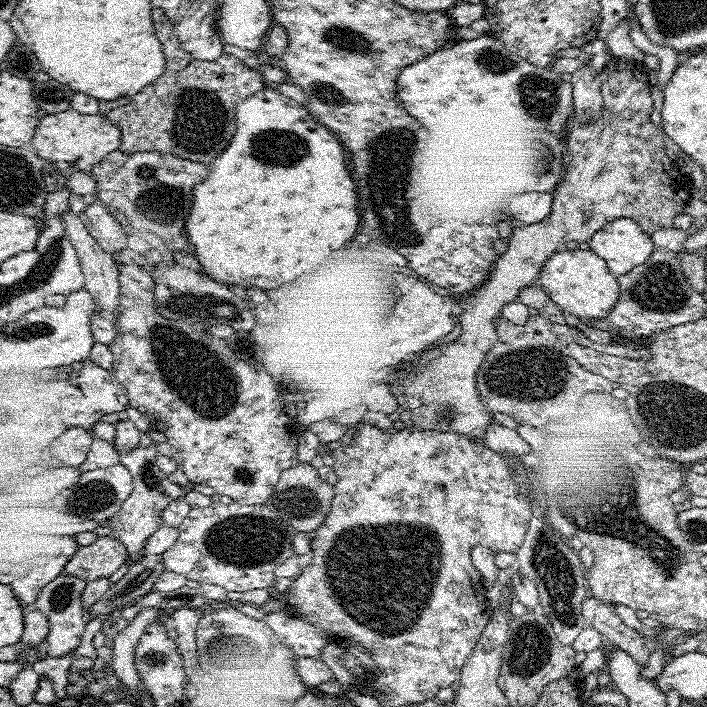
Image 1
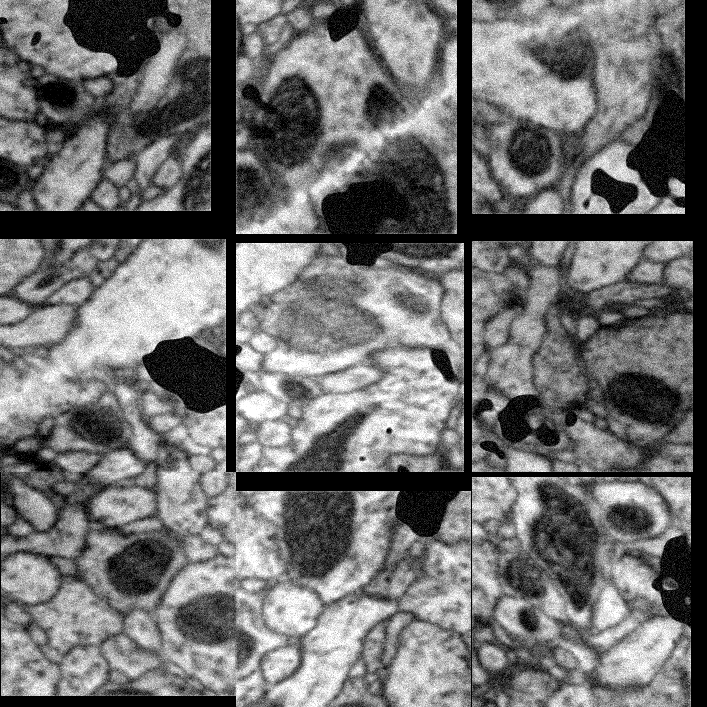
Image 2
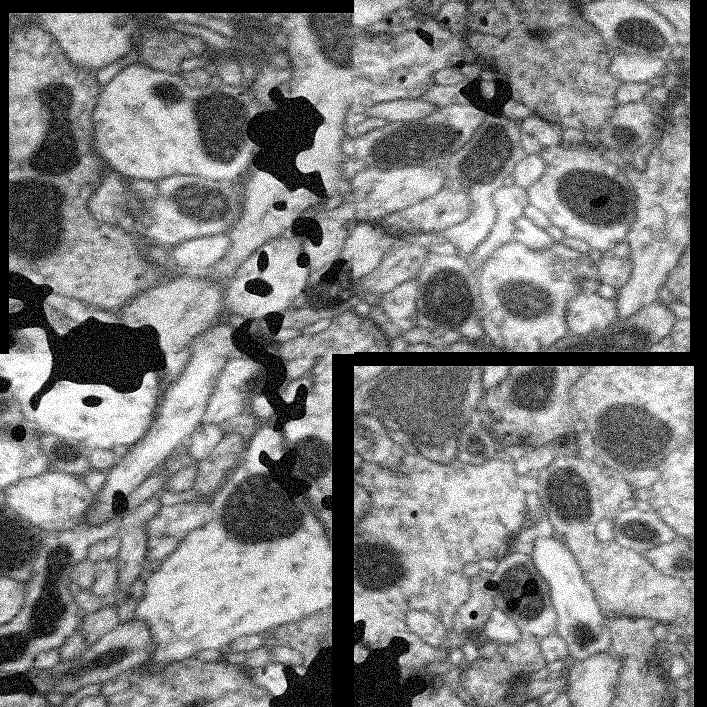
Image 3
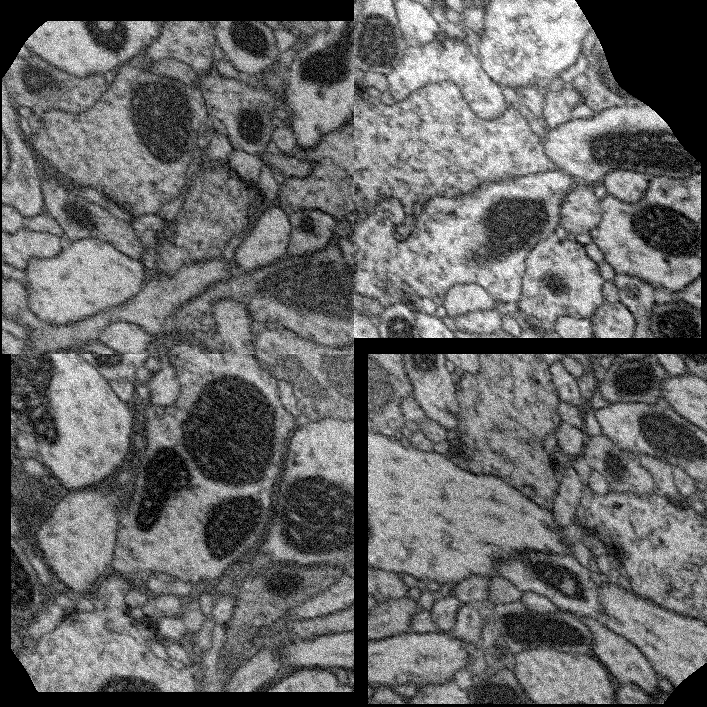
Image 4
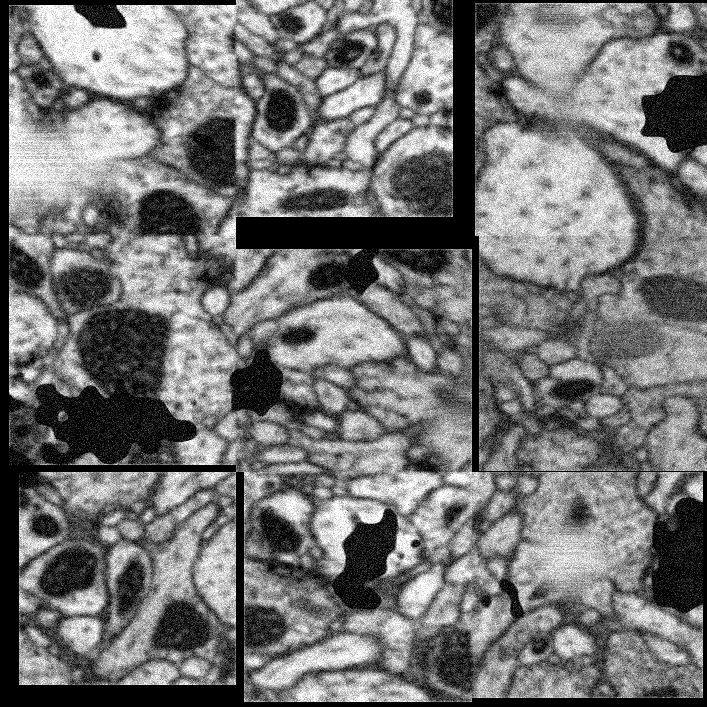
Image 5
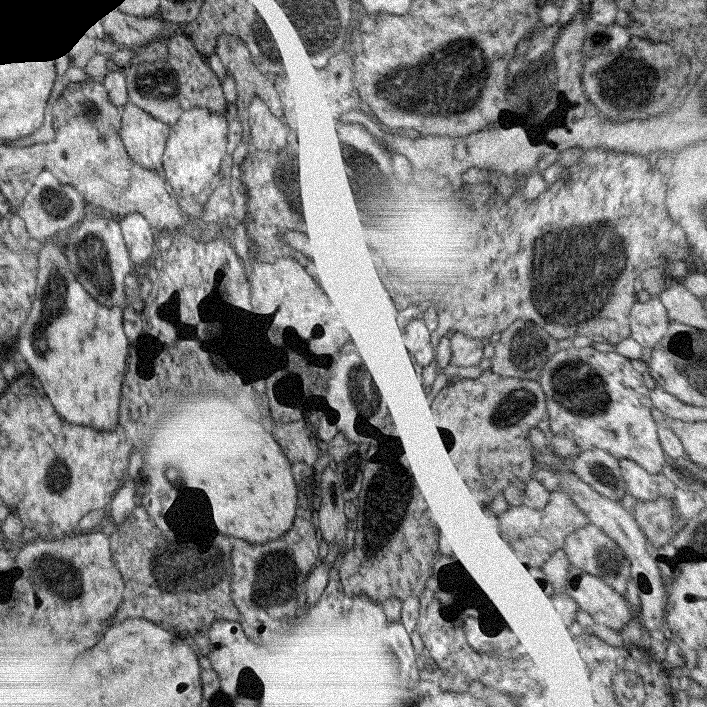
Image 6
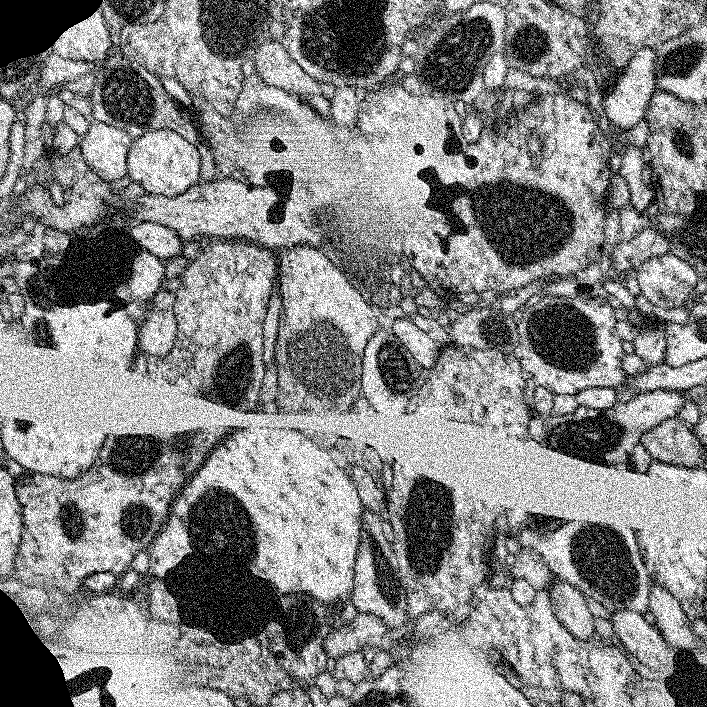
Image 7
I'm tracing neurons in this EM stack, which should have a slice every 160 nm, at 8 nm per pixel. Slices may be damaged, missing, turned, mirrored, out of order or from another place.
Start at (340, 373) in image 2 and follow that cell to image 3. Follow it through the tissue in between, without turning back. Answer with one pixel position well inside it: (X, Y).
(430, 390)

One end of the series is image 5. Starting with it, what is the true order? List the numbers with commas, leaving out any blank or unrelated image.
5, 6, 1, 7, 3, 4, 2

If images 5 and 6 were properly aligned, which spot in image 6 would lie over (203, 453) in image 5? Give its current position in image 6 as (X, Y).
(690, 142)

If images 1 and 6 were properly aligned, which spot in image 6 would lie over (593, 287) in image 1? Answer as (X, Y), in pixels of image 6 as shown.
(183, 140)

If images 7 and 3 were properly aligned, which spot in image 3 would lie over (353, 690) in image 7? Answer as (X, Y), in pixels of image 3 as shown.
(74, 579)

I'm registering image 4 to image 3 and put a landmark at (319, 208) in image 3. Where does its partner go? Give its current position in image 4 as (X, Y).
(22, 288)

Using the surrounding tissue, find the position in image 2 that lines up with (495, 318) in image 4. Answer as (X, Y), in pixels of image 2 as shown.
(250, 460)

